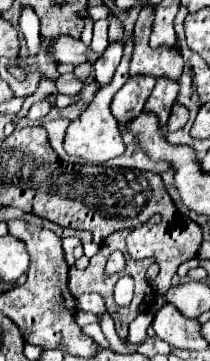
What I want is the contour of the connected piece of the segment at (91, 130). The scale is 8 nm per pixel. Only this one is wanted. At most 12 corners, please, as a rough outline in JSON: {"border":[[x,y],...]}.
{"border":[[134,38],[112,84],[70,122],[64,150],[86,164],[124,154],[110,100],[128,80]]}

